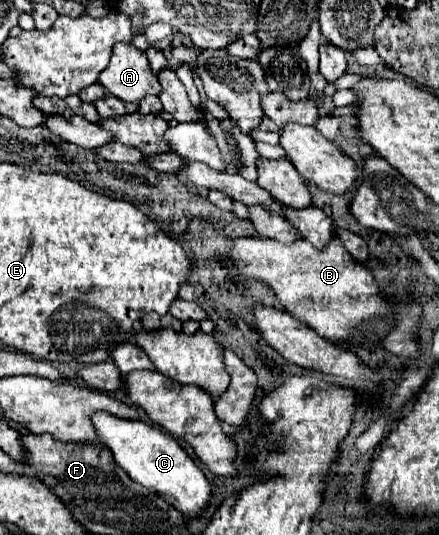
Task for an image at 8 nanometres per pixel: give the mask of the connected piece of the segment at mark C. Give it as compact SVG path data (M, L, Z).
M95 411L91 415L91 423L95 427L97 439L111 451L115 463L125 473L129 473L135 483L161 495L169 505L173 505L187 517L197 517L201 513L211 497L211 487L203 471L169 433L143 421L115 417L107 411Z

